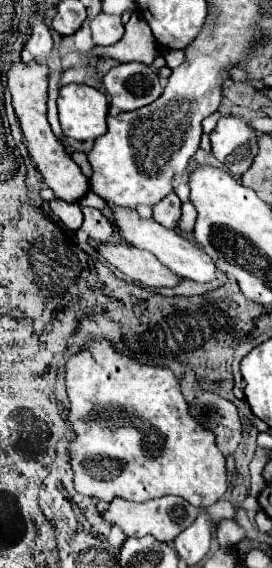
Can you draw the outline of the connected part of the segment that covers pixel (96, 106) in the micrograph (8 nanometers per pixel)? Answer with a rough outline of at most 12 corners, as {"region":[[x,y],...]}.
{"region":[[63,85],[59,123],[67,137],[95,141],[107,131],[107,95]]}

